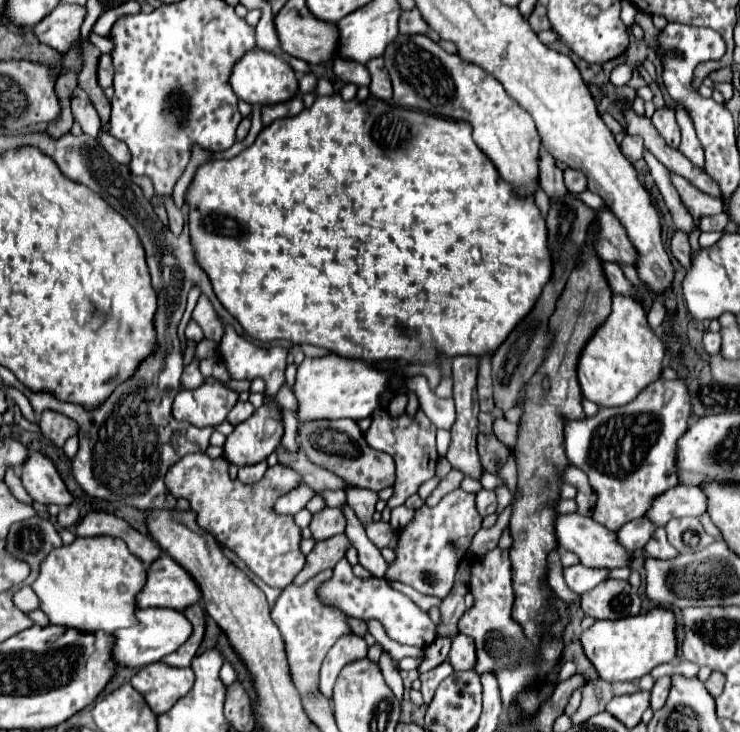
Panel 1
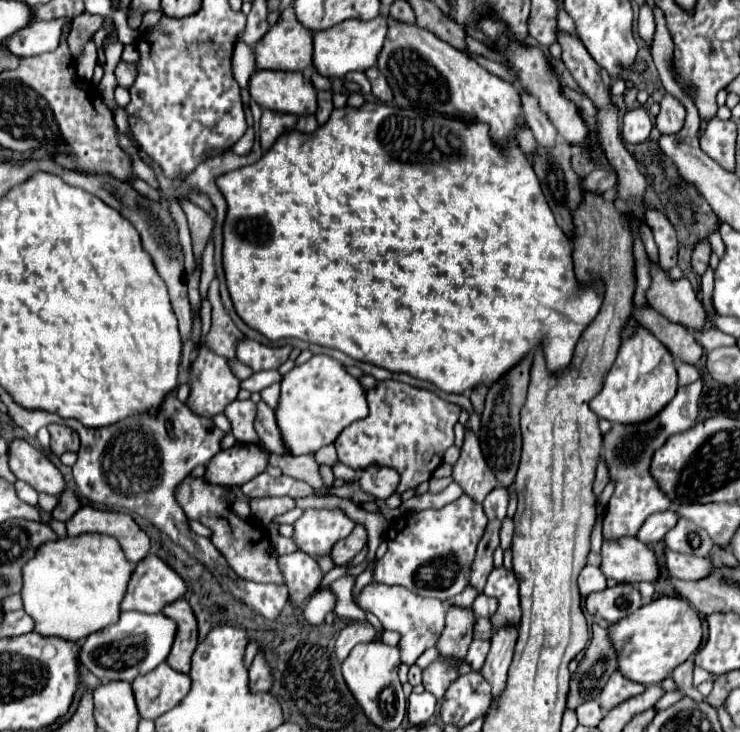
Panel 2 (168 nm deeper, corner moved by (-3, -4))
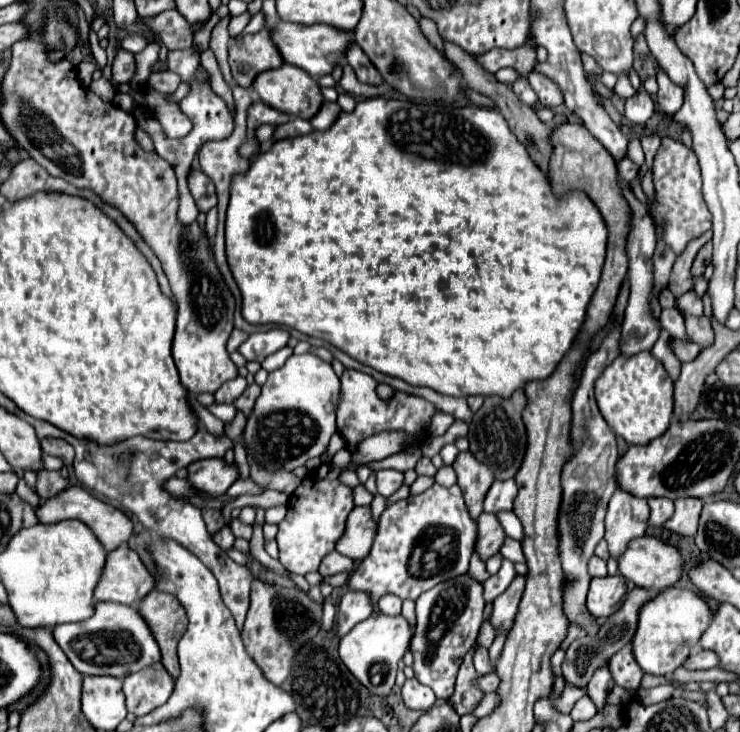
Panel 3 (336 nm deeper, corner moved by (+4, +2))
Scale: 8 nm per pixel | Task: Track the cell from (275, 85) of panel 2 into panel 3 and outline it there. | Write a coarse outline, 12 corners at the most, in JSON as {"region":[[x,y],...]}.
{"region":[[289,63],[255,79],[273,109],[307,121],[323,105],[321,87]]}

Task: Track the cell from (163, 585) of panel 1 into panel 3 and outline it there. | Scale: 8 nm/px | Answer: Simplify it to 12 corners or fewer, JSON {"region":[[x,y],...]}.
{"region":[[119,545],[95,587],[95,601],[137,605],[153,589],[139,555]]}

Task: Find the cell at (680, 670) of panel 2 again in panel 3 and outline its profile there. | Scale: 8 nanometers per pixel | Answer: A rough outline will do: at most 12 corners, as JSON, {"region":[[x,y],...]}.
{"region":[[699,649],[687,659],[687,669],[719,665],[717,653]]}

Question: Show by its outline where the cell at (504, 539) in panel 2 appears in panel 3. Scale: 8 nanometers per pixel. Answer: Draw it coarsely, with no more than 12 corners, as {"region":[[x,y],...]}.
{"region":[[507,537],[501,553],[511,563],[525,563],[519,541]]}

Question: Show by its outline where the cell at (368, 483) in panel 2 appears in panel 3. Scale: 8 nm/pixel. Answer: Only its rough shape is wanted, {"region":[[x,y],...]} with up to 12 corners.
{"region":[[377,471],[377,489],[387,499],[403,485],[403,473]]}

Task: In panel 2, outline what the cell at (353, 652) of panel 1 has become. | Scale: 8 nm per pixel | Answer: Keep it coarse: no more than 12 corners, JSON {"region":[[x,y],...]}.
{"region":[[370,623],[344,627],[336,639],[334,651],[338,663],[358,643],[374,639]]}

